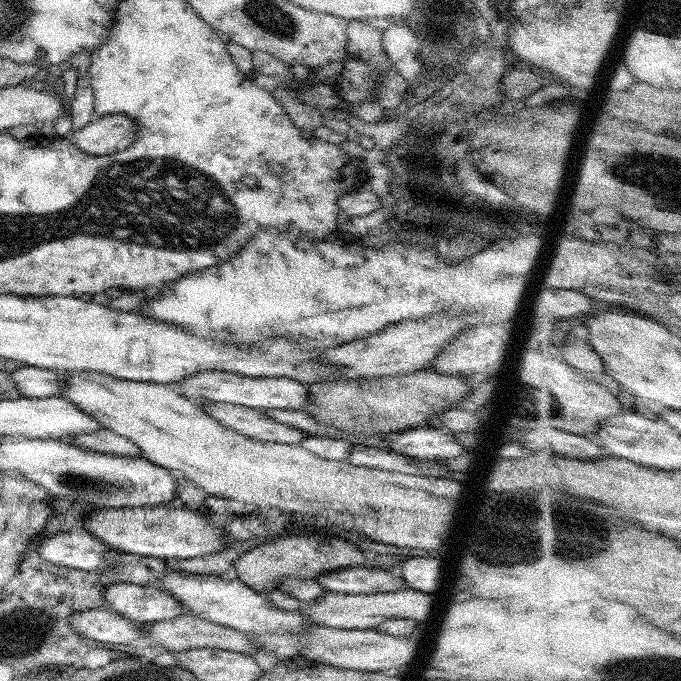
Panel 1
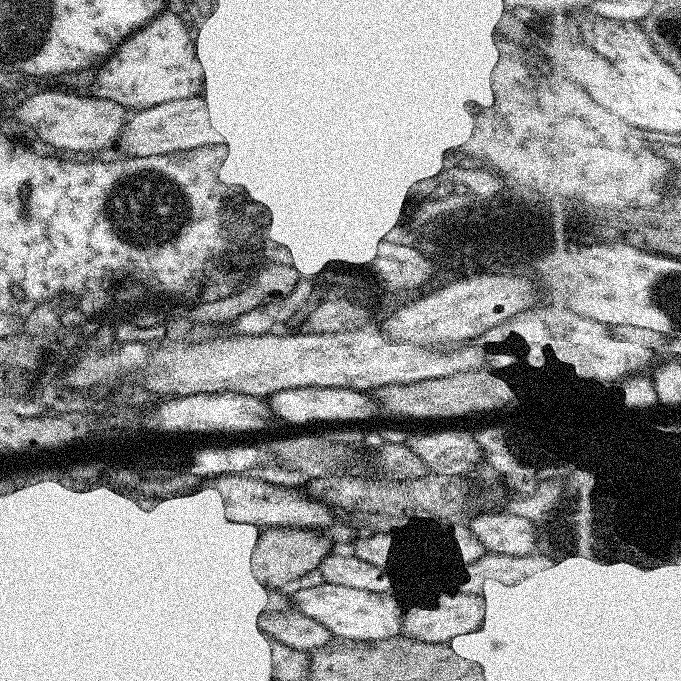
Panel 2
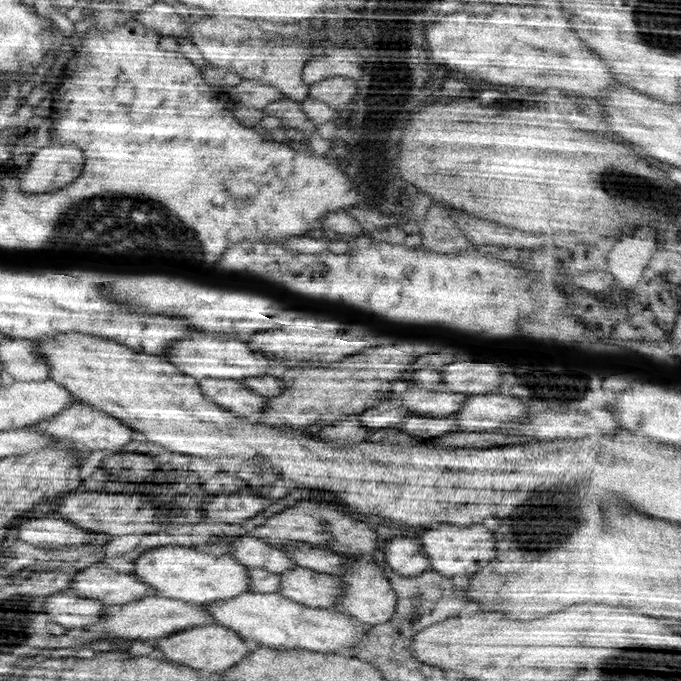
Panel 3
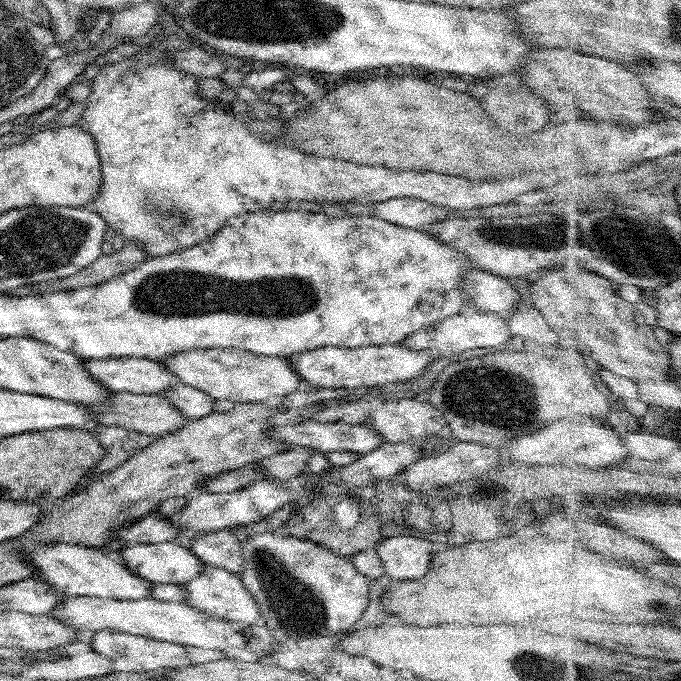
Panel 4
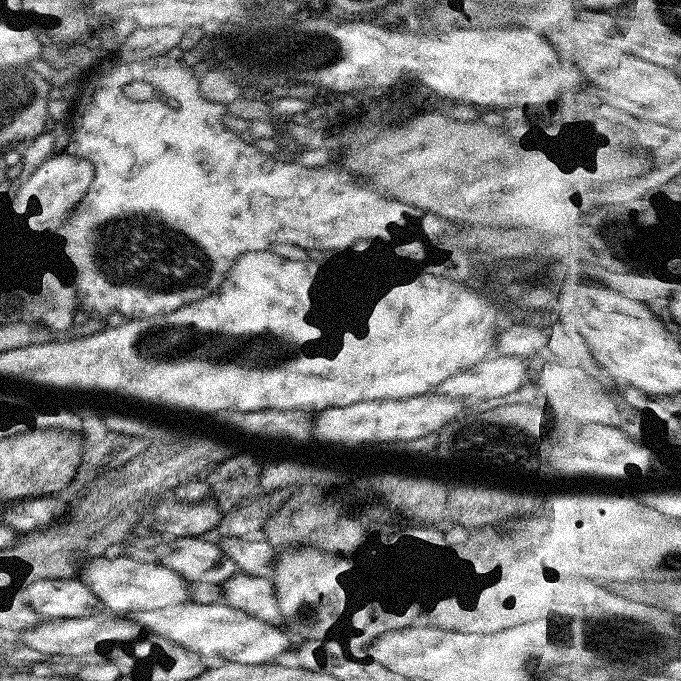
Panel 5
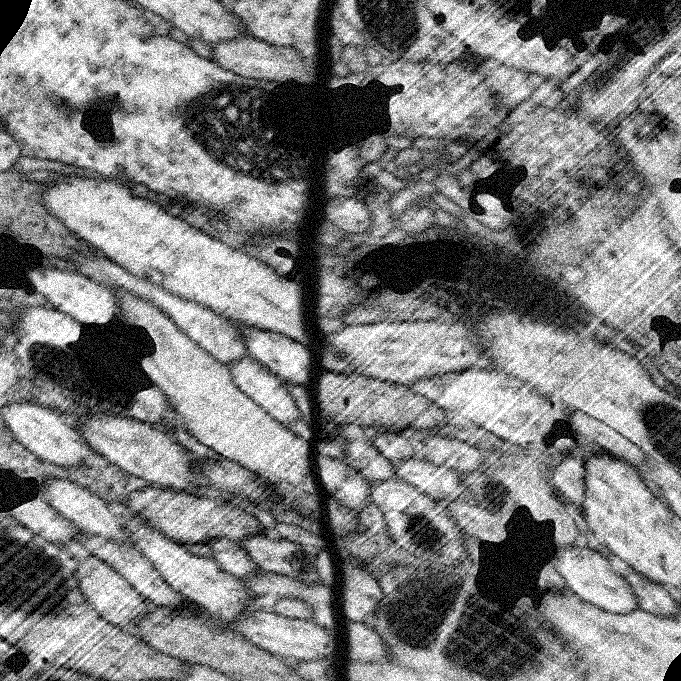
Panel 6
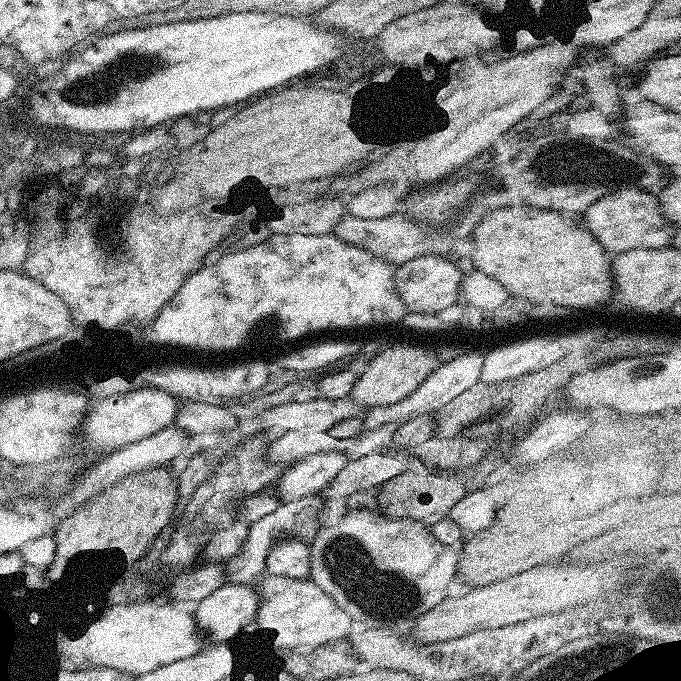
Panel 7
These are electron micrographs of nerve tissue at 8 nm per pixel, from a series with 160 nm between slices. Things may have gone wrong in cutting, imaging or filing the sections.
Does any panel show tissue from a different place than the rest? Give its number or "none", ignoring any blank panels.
none

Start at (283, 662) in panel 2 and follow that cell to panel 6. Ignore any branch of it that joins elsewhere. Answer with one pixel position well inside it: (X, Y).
(112, 596)

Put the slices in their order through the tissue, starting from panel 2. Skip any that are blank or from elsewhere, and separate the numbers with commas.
2, 6, 1, 3, 5, 4, 7

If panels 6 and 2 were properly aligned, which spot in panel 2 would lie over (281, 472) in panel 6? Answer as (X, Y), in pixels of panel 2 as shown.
(337, 469)

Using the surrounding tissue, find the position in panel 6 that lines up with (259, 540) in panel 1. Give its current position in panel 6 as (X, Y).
(186, 478)

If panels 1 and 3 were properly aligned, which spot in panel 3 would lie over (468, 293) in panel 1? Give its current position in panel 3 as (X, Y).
(421, 314)

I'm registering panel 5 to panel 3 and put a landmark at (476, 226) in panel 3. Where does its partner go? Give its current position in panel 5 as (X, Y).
(492, 247)

